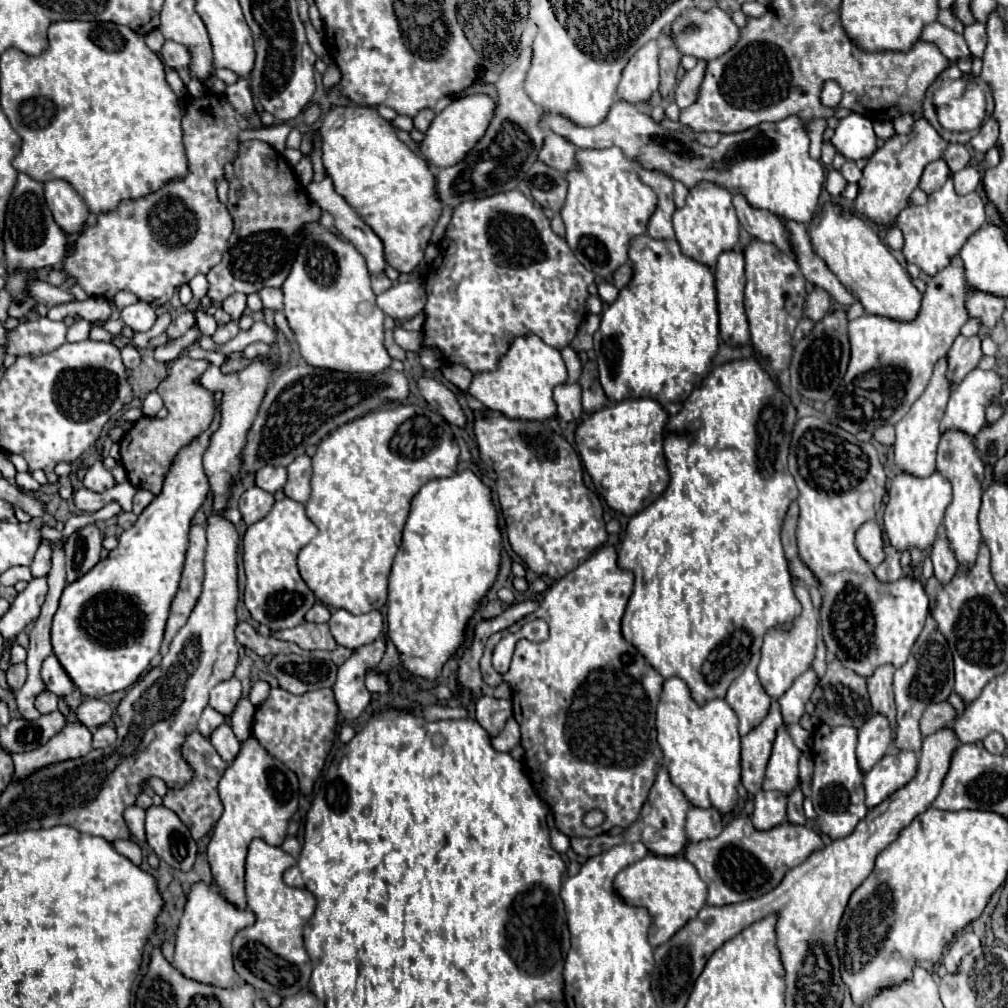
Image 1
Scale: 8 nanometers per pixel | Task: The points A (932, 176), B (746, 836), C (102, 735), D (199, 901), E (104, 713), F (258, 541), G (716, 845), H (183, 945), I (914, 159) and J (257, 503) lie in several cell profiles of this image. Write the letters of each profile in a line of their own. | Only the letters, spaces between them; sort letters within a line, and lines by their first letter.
A
B G
C
D H
E
F
I
J

